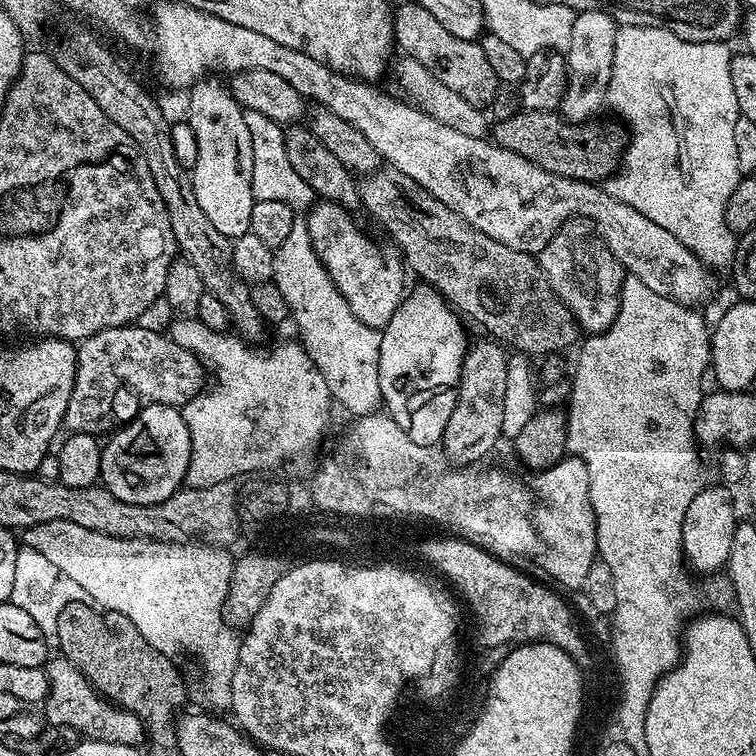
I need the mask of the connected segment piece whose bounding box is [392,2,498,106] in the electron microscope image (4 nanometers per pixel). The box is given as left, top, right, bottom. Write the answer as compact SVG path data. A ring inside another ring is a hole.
M408 2L400 9L395 9L392 17L392 35L395 47L399 51L401 48L405 57L422 62L422 66L426 66L426 70L430 70L430 74L434 74L434 78L442 82L442 86L450 86L454 94L462 94L462 98L466 98L466 102L471 104L491 105L496 97L498 81L494 74L494 66L490 66L486 54L482 54L480 43L454 38L454 34L450 34L450 30L446 30L446 26L442 26L442 22L434 18L434 14L430 14L430 10L414 2Z

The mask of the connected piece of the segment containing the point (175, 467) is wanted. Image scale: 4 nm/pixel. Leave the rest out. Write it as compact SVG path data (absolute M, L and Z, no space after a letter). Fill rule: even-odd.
M151 404L107 437L100 454L103 487L127 504L160 504L180 491L188 475L192 439L179 407Z

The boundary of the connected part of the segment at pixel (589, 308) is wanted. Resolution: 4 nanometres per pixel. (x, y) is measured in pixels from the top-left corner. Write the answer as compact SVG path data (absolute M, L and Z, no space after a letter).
M573 218L562 225L560 231L550 238L550 242L538 254L538 263L548 279L548 285L560 303L565 304L570 314L576 320L579 331L584 334L605 332L614 322L614 318L620 309L620 291L624 285L624 267L610 254L610 250L604 245L604 239L596 230L596 225L587 218Z

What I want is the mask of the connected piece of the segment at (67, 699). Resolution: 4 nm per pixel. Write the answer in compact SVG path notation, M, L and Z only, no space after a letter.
M56 654L47 661L48 696L42 705L42 716L53 728L72 728L81 737L98 742L114 742L135 748L146 740L144 724L130 710L112 703L101 696L88 679L62 654Z

